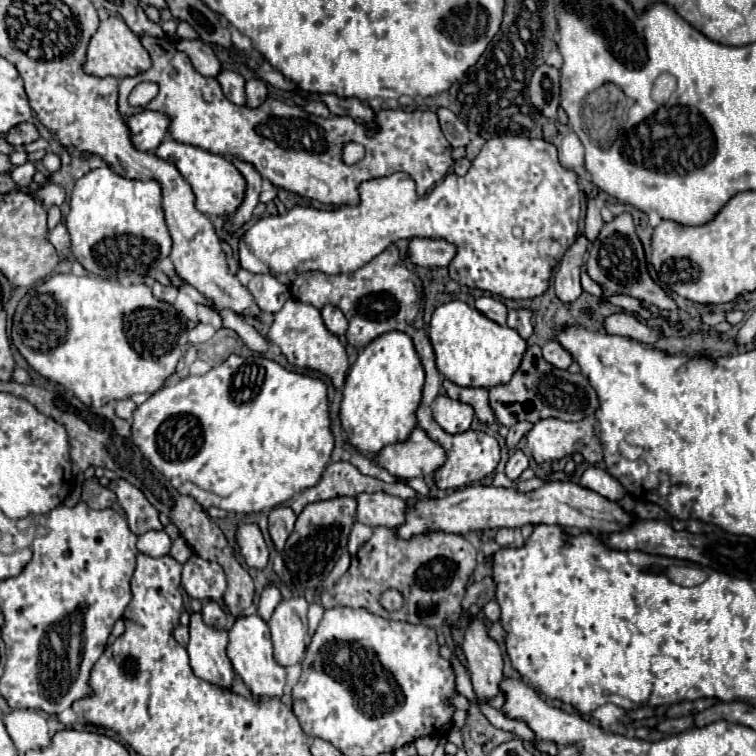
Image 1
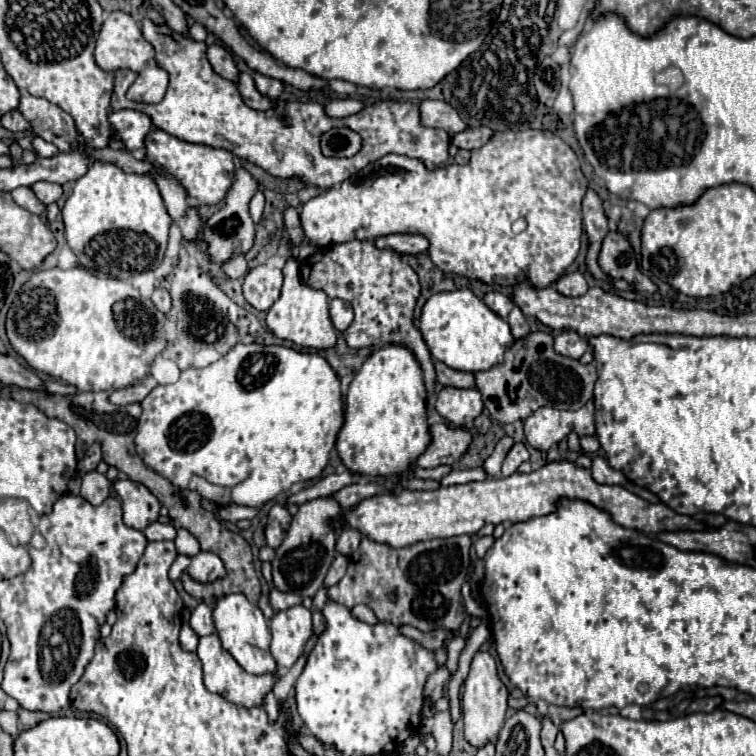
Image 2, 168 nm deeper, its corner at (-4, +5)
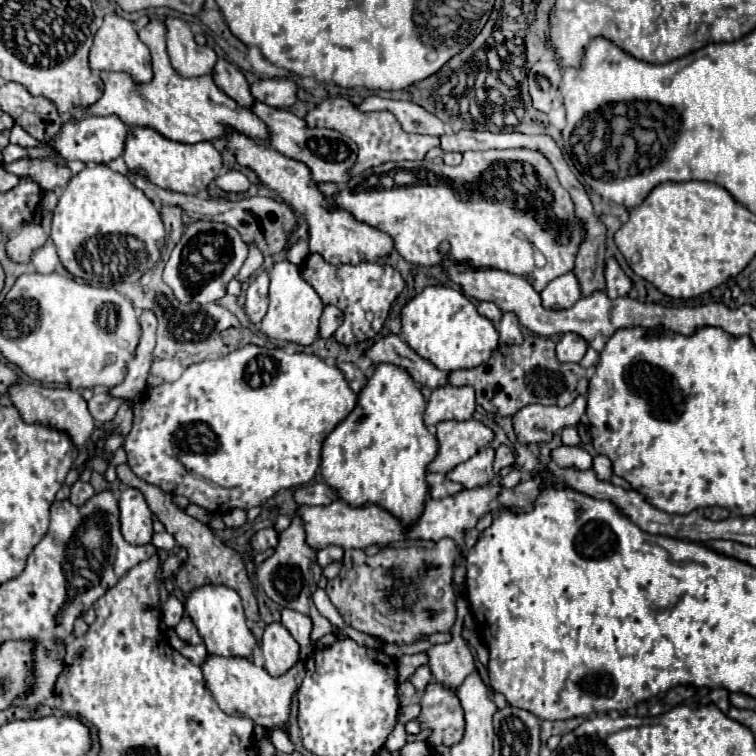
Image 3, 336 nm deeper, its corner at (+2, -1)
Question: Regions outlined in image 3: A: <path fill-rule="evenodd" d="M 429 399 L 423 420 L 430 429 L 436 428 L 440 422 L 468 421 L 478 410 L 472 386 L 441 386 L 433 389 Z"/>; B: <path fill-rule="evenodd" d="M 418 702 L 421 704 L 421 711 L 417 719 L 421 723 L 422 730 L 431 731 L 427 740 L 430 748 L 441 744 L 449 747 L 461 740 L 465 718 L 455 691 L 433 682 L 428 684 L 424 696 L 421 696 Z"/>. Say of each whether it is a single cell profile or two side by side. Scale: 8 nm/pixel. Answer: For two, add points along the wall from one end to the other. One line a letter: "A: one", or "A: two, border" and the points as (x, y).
A: one
B: one

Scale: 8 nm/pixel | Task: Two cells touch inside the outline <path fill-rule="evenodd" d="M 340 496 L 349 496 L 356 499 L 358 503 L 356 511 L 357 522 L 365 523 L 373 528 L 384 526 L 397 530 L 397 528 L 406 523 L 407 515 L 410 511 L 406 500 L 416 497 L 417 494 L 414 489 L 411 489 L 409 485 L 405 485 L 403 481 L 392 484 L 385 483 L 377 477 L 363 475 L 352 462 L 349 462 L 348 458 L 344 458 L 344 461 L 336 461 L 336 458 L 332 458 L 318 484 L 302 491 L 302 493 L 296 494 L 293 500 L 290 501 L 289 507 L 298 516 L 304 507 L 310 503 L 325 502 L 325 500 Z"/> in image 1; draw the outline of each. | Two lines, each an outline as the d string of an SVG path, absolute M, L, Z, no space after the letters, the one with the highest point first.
M332 458L331 462L329 462L329 465L327 465L324 470L322 478L319 479L318 484L302 491L302 493L296 494L293 500L290 501L289 507L293 509L294 513L298 516L298 514L303 511L304 507L310 503L325 502L325 500L338 498L340 496L355 498L357 495L379 492L388 493L388 495L394 495L404 500L417 496L416 491L411 489L409 485L405 485L403 481L392 484L385 483L377 477L363 475L352 462L349 462L348 458L344 458L344 461L336 461L336 458Z
M365 493L355 497L358 505L356 520L370 527L395 529L406 523L410 508L406 500L388 493Z

